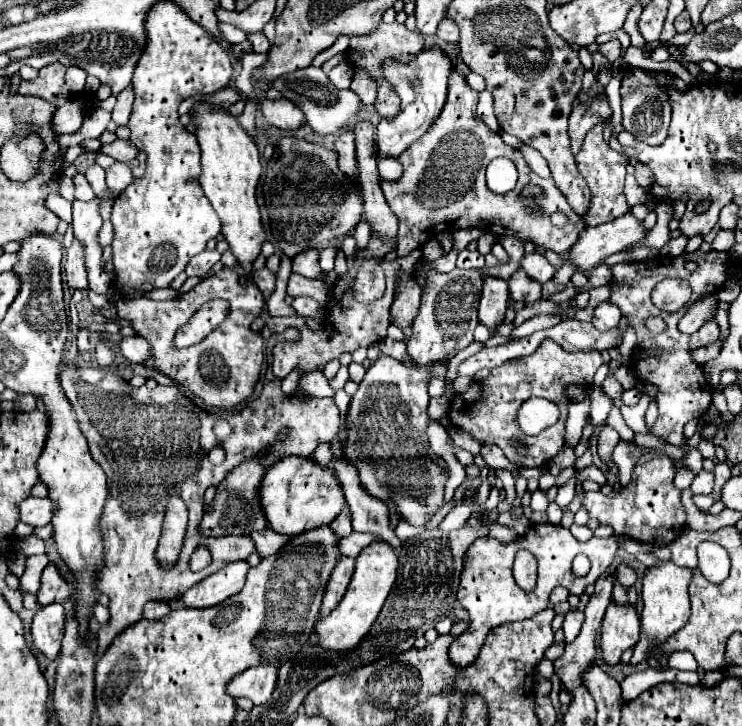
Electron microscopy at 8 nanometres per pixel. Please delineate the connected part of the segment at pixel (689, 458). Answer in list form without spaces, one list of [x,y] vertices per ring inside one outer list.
[[[686,449],[688,455],[684,457],[684,463],[690,467],[692,473],[698,473],[702,469],[702,455],[700,453],[692,453],[694,449]]]

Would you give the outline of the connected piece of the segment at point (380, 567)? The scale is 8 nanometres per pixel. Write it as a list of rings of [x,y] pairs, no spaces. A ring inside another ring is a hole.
[[[376,541],[368,545],[358,557],[356,557],[356,571],[348,585],[348,591],[344,599],[332,609],[328,617],[320,617],[314,633],[318,635],[318,645],[328,651],[348,651],[356,649],[356,645],[366,637],[368,629],[376,621],[394,581],[396,581],[396,569],[398,569],[398,557],[394,549],[386,541]]]

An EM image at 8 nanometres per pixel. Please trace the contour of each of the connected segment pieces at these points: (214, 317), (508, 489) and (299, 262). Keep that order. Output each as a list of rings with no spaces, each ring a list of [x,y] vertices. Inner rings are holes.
[[[214,299],[205,303],[185,326],[178,329],[174,337],[176,347],[188,347],[200,343],[226,317],[228,317],[228,303],[224,299]]]
[[[496,469],[494,473],[503,483],[503,490],[506,494],[506,501],[511,504],[517,497],[515,490],[515,479],[510,471],[506,469]]]
[[[308,249],[308,251],[292,257],[292,273],[308,277],[308,279],[326,279],[326,273],[318,265],[318,251],[316,249]]]

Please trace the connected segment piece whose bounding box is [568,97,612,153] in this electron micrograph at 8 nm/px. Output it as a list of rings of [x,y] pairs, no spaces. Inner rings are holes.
[[[598,97],[592,105],[576,105],[570,113],[570,141],[572,141],[572,153],[578,153],[584,141],[584,135],[598,125],[604,119],[612,117],[612,109],[608,105],[606,97]]]

